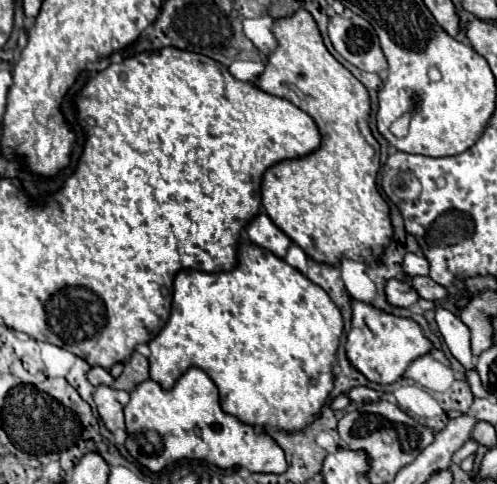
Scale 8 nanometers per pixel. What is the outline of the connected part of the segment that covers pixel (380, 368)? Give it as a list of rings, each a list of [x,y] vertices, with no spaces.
[[[352,302],[352,330],[346,340],[348,360],[376,384],[394,384],[402,378],[406,368],[420,356],[432,350],[432,342],[424,336],[418,322],[412,318],[400,318],[384,310],[374,308],[372,304]]]

